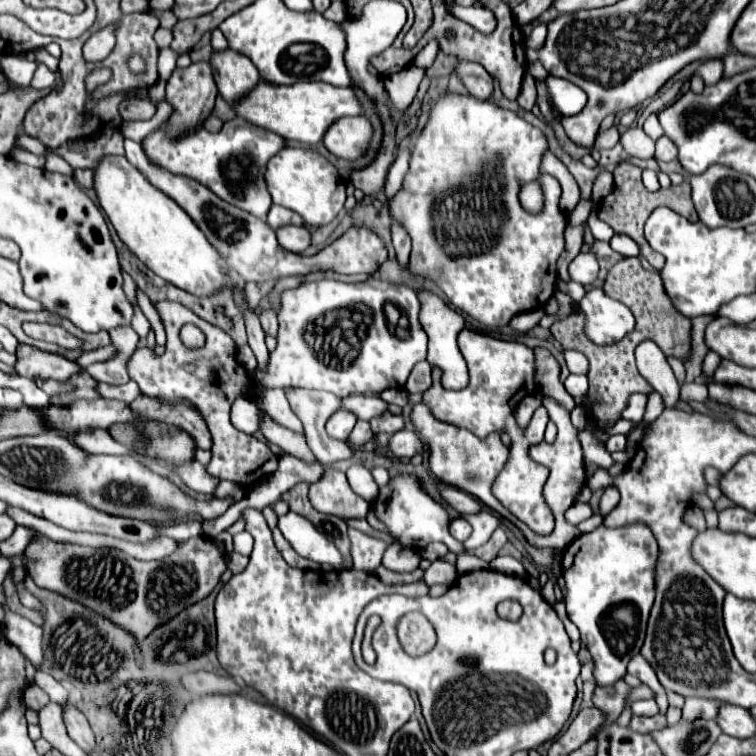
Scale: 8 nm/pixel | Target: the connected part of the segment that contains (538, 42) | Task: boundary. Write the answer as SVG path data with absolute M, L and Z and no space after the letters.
M539 23L534 28L527 38L526 45L532 49L540 49L547 36L547 23Z

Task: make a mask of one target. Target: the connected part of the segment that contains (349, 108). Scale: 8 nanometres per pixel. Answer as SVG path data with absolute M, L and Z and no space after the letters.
M261 81L239 107L233 107L239 117L255 123L257 127L269 129L281 135L287 141L303 143L303 145L317 145L323 141L327 129L341 117L355 117L363 115L365 109L357 99L351 87L335 87L323 81L309 81L297 85L271 85Z

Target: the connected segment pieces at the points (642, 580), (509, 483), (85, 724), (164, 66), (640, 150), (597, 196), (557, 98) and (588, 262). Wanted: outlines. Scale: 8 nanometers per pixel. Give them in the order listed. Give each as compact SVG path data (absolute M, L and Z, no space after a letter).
M597 527L591 533L575 537L569 547L563 551L561 569L565 579L565 605L569 619L579 627L581 641L587 645L593 665L595 665L595 681L597 685L613 685L617 679L625 675L627 663L633 655L637 655L643 647L645 627L649 619L649 611L655 599L655 559L657 559L657 543L647 527L623 527L623 529L607 529Z
M509 459L507 465L501 469L493 483L493 495L523 523L527 523L537 533L551 533L553 531L553 513L543 499L543 485L549 477L549 469L545 465L535 463L533 459Z
M65 705L63 707L63 719L65 719L65 725L67 725L67 733L69 737L85 751L85 753L93 753L93 747L95 747L95 735L89 727L89 721L87 717L77 711L73 705Z
M165 47L165 49L159 49L159 61L157 61L157 71L159 71L159 77L163 77L165 81L171 77L173 69L177 67L177 51L173 51L171 47Z
M629 127L621 135L621 143L631 157L639 157L639 159L651 159L653 157L655 141L651 141L641 127Z
M603 171L599 174L594 182L592 189L592 200L594 202L601 202L608 194L613 190L613 187L609 187L607 184L612 183L612 173Z
M547 77L545 79L547 85L547 93L551 97L553 107L563 115L577 115L585 103L587 103L587 95L583 89L579 89L577 85L561 79L561 77Z
M591 251L579 253L569 265L569 275L571 275L573 281L577 281L581 285L591 285L597 279L597 275L599 275L597 257L591 255Z

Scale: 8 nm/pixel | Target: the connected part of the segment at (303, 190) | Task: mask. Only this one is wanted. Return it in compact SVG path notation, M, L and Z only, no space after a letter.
M283 147L267 163L265 179L273 203L299 213L307 225L329 225L345 205L345 179L325 155L309 147Z

